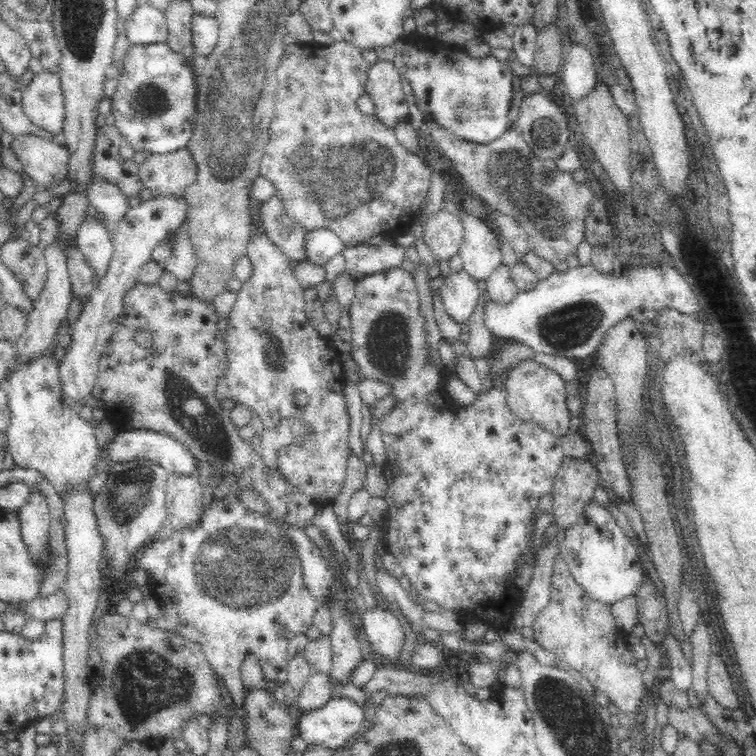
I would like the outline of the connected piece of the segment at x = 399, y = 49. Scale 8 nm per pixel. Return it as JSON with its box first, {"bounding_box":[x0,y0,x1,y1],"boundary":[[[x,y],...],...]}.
{"bounding_box":[392,40,518,144],"boundary":[[[398,40],[392,47],[395,49],[393,65],[409,80],[417,105],[423,114],[431,115],[436,122],[467,142],[488,144],[508,130],[506,117],[510,110],[514,76],[518,71],[513,62],[503,64],[492,55],[481,59],[472,58],[463,50],[446,48],[434,40],[426,40],[418,46],[414,41],[404,43]]]}

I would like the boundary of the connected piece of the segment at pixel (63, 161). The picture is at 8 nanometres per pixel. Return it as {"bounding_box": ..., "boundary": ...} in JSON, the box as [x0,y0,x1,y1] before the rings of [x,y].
{"bounding_box":[8,134,69,184],"boundary":[[[20,134],[8,148],[35,182],[50,184],[67,177],[69,150],[63,146],[36,135]]]}

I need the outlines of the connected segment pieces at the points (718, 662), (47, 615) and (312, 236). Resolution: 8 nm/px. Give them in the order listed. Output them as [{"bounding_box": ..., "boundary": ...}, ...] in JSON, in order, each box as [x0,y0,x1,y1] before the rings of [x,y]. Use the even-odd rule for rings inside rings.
[{"bounding_box":[706,654,738,709],"boundary":[[[712,654],[708,658],[706,670],[707,691],[724,708],[736,709],[738,699],[734,692],[734,684],[728,675],[728,670],[718,654]]]},{"bounding_box":[25,587,69,622],"boundary":[[[64,587],[53,592],[52,595],[43,596],[39,594],[32,602],[25,605],[26,610],[31,612],[34,619],[45,622],[64,620],[69,606],[69,596]]]},{"bounding_box":[304,228,343,266],"boundary":[[[315,228],[305,232],[304,260],[323,266],[336,254],[340,254],[343,242],[338,238],[338,235],[327,228]]]}]

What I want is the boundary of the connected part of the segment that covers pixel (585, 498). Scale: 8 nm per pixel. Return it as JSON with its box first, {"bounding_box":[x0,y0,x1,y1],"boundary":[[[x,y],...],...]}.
{"bounding_box":[550,456,601,531],"boundary":[[[565,456],[560,464],[560,468],[556,472],[550,492],[552,498],[554,498],[554,504],[550,511],[554,515],[553,526],[558,531],[571,529],[578,522],[580,516],[584,514],[584,510],[587,510],[588,506],[595,503],[596,497],[594,497],[594,492],[596,492],[596,488],[599,486],[601,486],[601,480],[592,462],[584,458]]]}

